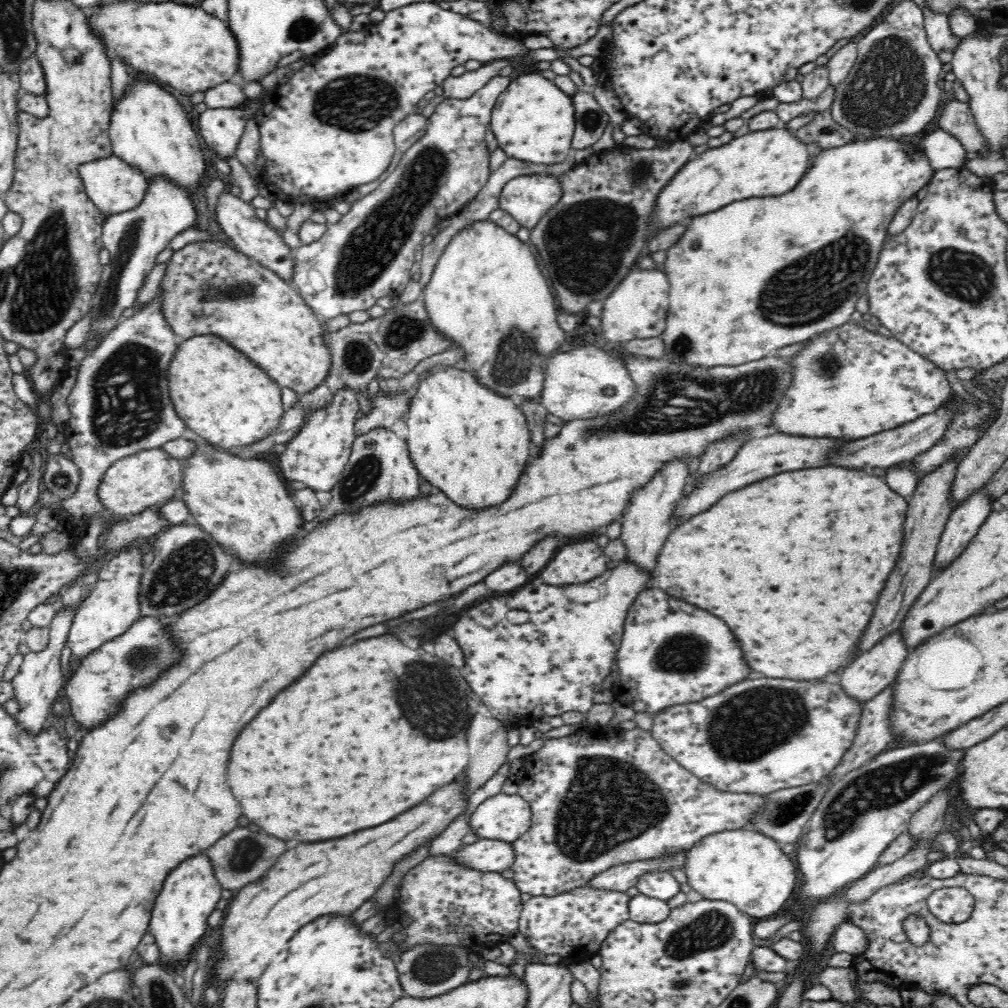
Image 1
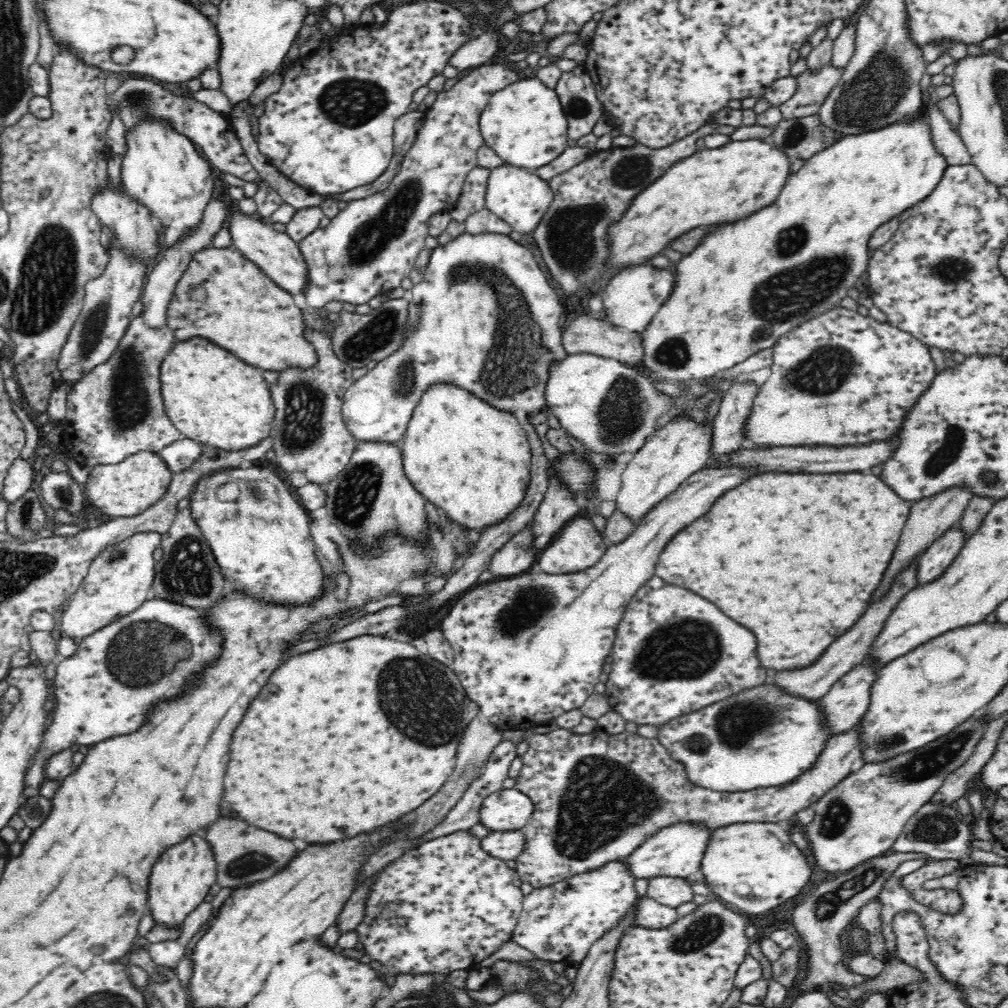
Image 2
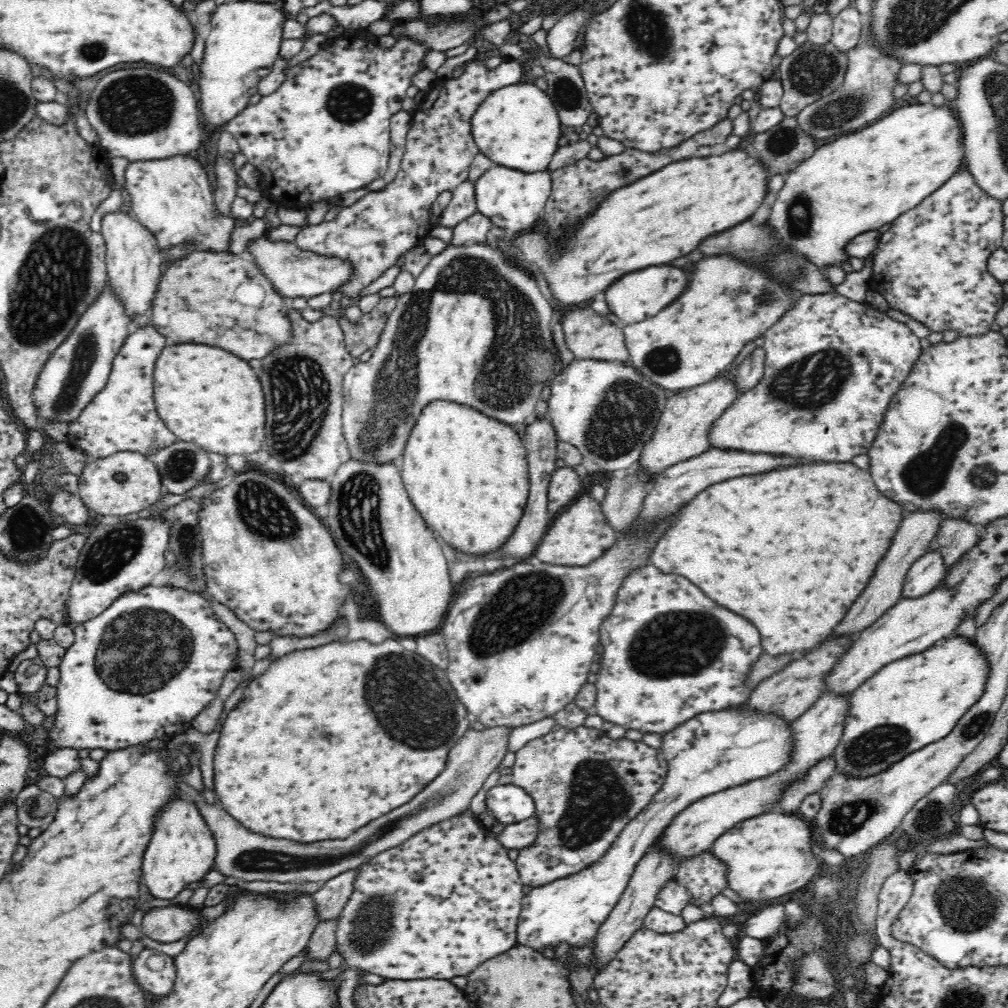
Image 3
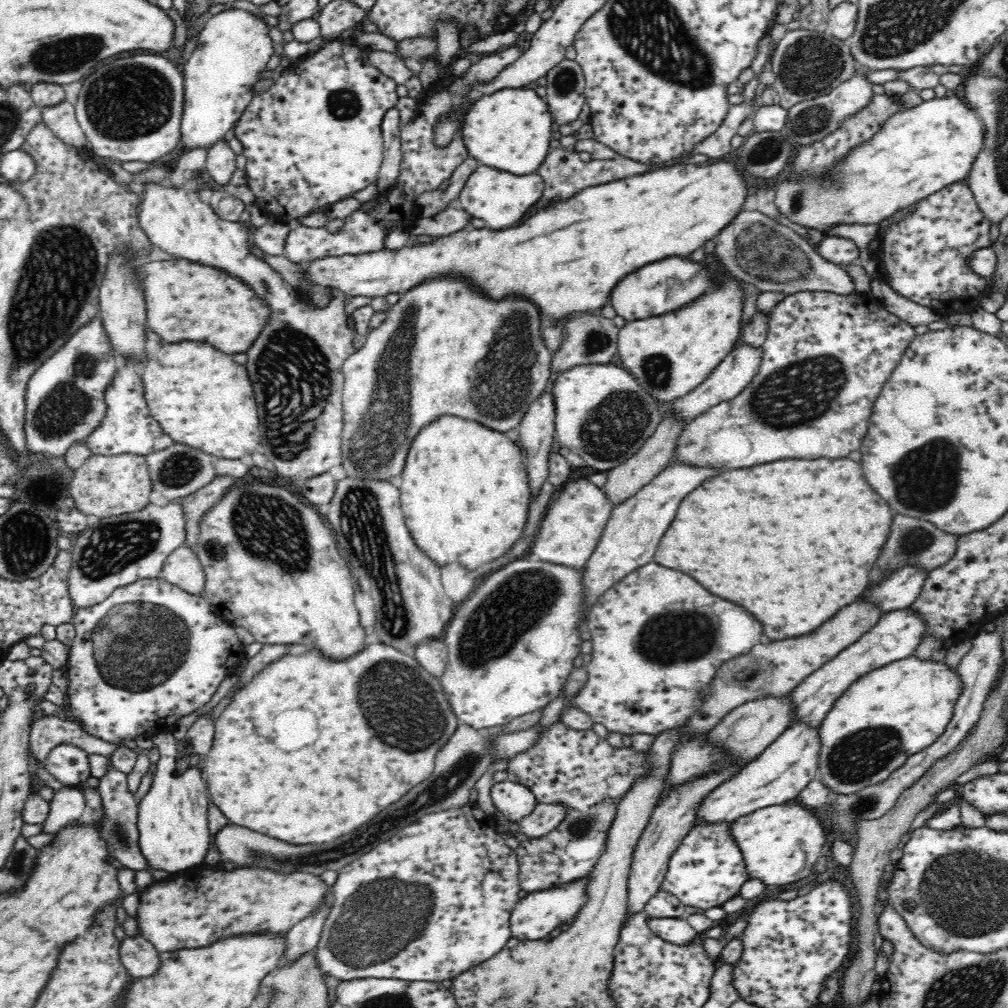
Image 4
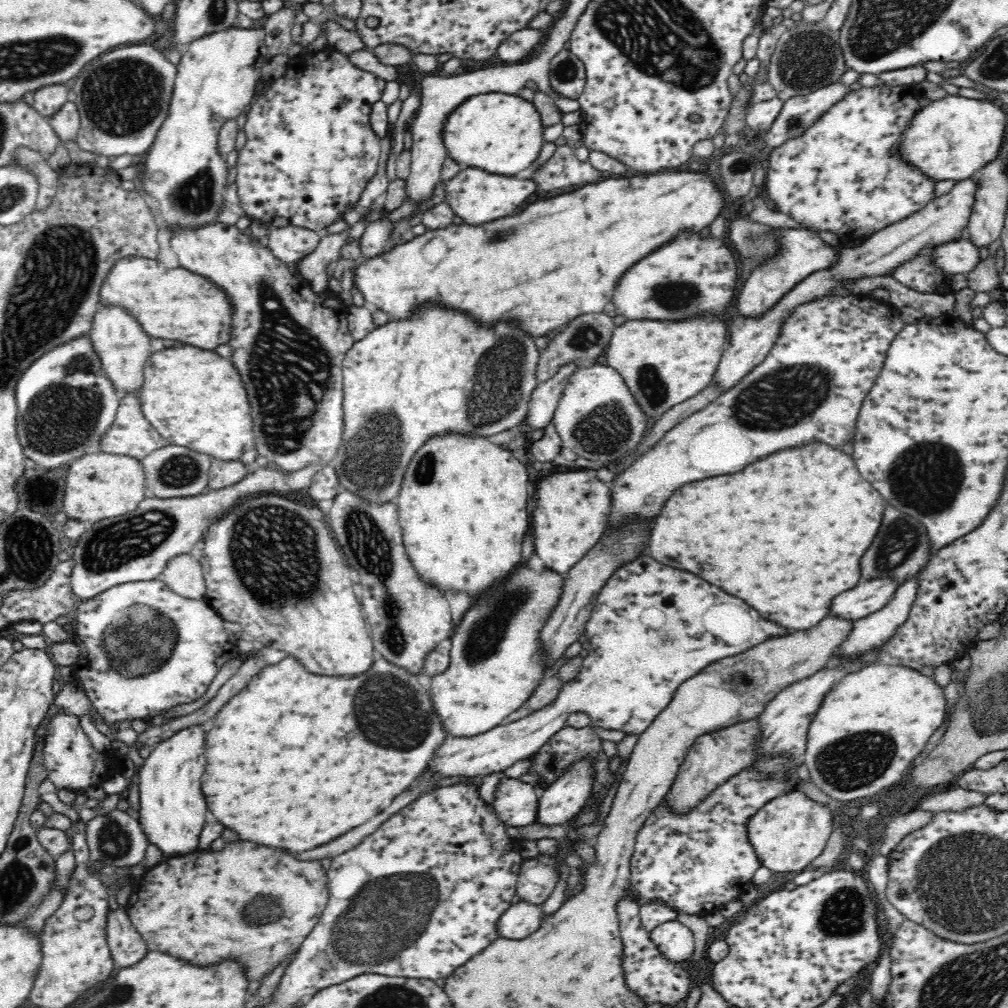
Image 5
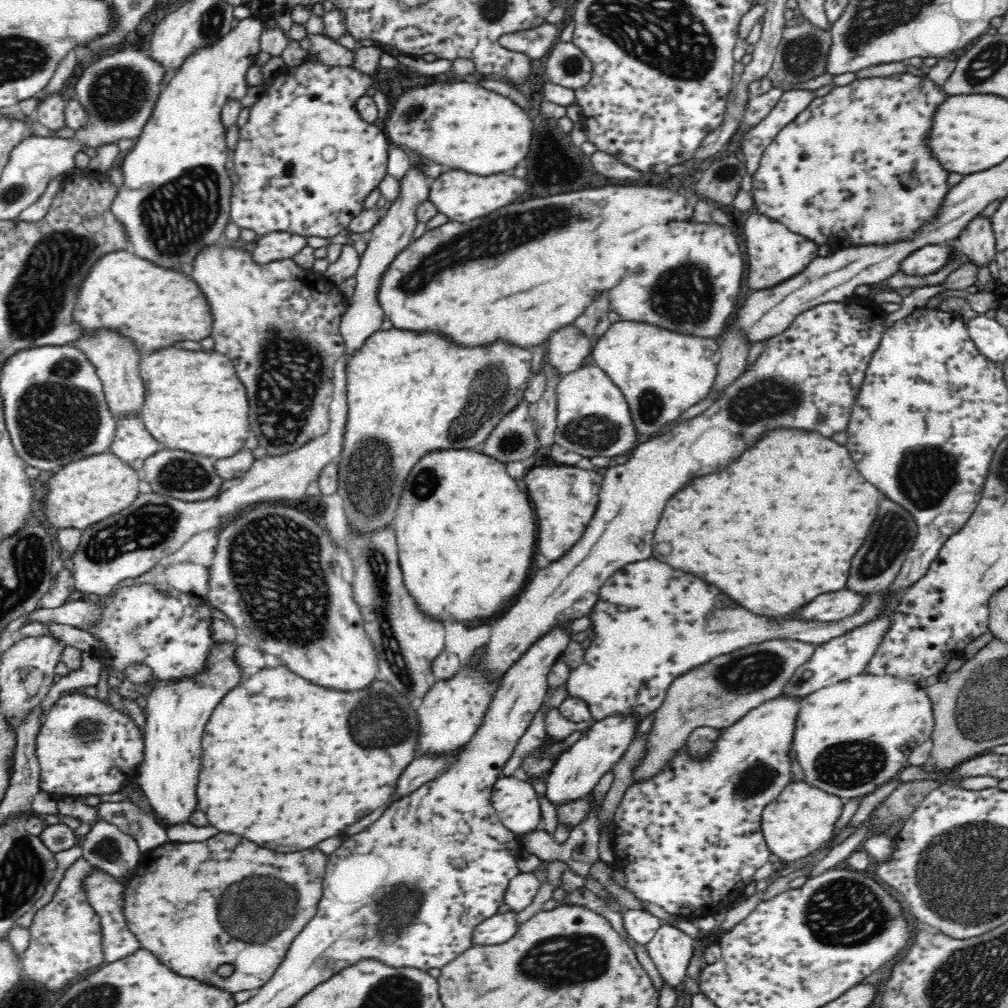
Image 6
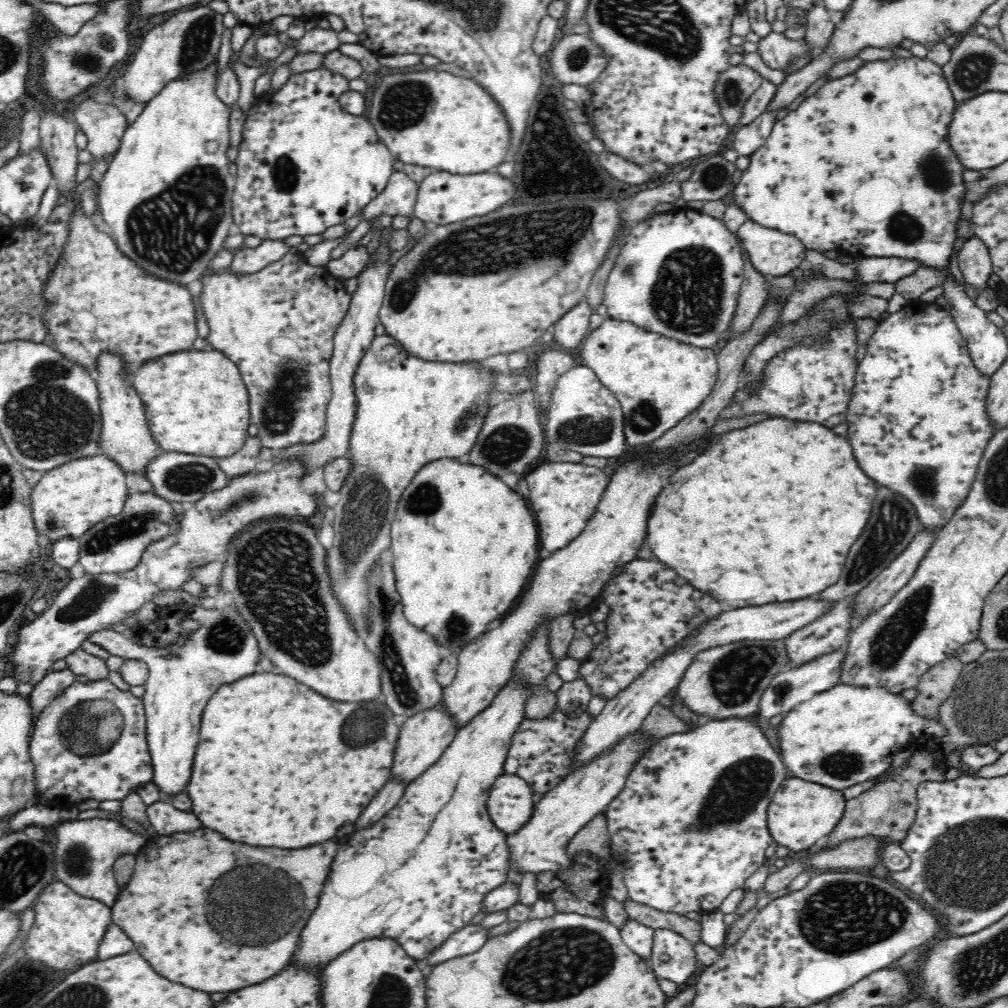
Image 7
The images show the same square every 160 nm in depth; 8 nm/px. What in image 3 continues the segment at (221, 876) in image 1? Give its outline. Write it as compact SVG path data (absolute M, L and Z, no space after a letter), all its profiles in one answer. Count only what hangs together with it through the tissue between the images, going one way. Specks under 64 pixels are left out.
M486 727L484 730L468 729L462 738L450 749L443 773L440 773L412 802L392 810L390 814L370 822L352 838L346 840L328 840L328 842L288 842L268 838L264 834L254 834L248 828L240 826L240 822L232 820L232 816L216 806L204 802L202 794L196 794L194 802L202 819L211 831L217 846L214 868L224 876L233 876L246 882L264 880L264 882L294 882L308 880L323 884L330 878L344 871L358 868L374 855L398 846L413 838L419 831L430 825L455 817L459 813L468 812L470 801L482 788L486 778L497 770L508 751L508 734L510 727Z

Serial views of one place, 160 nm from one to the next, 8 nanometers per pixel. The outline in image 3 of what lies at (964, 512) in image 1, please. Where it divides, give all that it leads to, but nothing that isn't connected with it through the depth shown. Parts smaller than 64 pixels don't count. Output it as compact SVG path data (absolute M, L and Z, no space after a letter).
M929 550L912 564L906 574L902 597L919 598L936 589L945 578L946 563L939 550Z

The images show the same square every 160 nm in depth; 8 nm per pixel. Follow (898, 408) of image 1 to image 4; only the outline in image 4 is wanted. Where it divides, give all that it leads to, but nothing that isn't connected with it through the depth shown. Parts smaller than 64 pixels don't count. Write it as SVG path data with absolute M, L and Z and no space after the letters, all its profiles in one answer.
M804 291L786 295L769 314L766 332L766 340L761 346L762 361L752 382L738 396L713 406L708 409L708 412L696 417L683 428L677 440L679 450L677 460L687 462L692 466L711 466L727 470L766 464L766 462L784 460L784 458L844 458L848 456L850 452L862 446L868 425L870 425L869 418L874 403L884 388L884 384L888 382L894 369L900 364L904 351L916 336L914 328L883 309L878 299L858 292L841 295L834 294L834 292Z

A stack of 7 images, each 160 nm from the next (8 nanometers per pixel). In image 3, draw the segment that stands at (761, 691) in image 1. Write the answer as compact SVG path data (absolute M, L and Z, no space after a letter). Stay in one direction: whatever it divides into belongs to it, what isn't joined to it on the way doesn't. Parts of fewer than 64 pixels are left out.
M746 704L732 706L720 711L704 712L676 726L674 730L662 734L661 753L668 763L668 772L664 786L654 795L652 802L620 832L618 840L610 846L606 854L598 861L566 878L556 879L547 885L533 888L522 898L521 913L517 924L517 944L530 947L540 953L546 947L554 950L562 942L570 949L590 945L599 926L608 918L619 898L624 894L636 865L663 834L663 830L672 822L678 812L690 804L717 792L740 786L756 779L780 772L791 761L793 755L792 722L787 722L781 714L752 711Z

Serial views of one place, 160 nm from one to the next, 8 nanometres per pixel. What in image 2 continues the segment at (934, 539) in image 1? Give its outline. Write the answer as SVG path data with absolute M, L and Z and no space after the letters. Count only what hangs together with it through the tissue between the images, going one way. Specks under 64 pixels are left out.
M919 557L914 558L914 561L905 570L902 570L898 577L895 577L891 590L887 591L887 594L882 596L878 602L874 602L868 608L868 612L844 636L840 636L815 663L801 669L778 671L775 684L787 690L788 693L798 695L808 701L822 699L828 694L836 681L839 681L844 674L850 672L854 666L858 666L862 660L867 658L876 638L884 630L884 624L886 624L890 613L900 604L900 600L904 600L906 594L910 594L920 584L918 583L918 564L920 564Z

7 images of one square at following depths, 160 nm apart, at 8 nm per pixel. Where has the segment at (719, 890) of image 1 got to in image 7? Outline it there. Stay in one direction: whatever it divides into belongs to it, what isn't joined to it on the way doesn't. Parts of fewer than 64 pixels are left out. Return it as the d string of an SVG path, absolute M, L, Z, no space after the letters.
M790 775L770 799L767 808L768 831L773 842L786 847L789 852L809 849L831 834L844 814L845 804L842 791Z

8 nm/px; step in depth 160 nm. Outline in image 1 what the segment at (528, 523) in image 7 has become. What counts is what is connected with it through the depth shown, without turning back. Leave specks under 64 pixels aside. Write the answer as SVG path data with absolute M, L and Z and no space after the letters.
M461 365L426 371L409 406L408 448L414 466L430 484L466 508L504 502L528 460L530 430L524 412L510 397L494 394Z

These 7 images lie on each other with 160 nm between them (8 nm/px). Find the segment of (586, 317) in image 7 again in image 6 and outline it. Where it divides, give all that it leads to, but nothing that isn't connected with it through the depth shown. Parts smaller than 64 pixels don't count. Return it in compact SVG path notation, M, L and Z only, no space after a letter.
M572 323L554 331L548 339L548 364L552 365L558 382L568 373L583 366L594 345L594 341L578 333Z

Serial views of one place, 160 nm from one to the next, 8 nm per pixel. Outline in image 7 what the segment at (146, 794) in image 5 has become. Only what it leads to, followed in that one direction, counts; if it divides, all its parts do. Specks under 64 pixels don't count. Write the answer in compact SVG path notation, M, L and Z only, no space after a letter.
M232 605L226 608L207 610L205 607L192 606L189 618L202 623L202 628L192 633L185 641L180 641L179 645L154 649L140 646L127 638L126 635L113 630L100 630L92 635L86 636L86 640L98 644L102 647L102 655L121 656L123 659L143 660L149 668L149 677L145 682L146 693L142 696L142 704L146 715L146 740L150 758L152 759L152 783L158 787L162 794L162 800L171 803L176 794L184 792L190 776L192 776L192 762L194 762L194 752L198 746L200 738L200 718L202 712L210 700L210 696L226 682L236 682L244 676L254 674L254 666L258 662L258 642L254 634L250 632L248 624L240 618L236 608Z

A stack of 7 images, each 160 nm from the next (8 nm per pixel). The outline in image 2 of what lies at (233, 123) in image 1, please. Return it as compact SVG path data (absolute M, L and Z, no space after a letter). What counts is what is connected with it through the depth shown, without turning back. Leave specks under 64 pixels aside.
M133 76L129 80L124 80L114 94L108 97L108 107L110 112L113 108L120 109L120 117L124 121L126 128L134 127L145 117L154 117L154 119L164 119L174 125L174 129L180 134L187 136L194 145L199 146L204 151L203 156L206 161L211 163L218 170L234 174L242 178L245 182L254 182L257 185L257 191L254 196L254 202L257 204L257 217L268 220L274 216L275 212L282 206L283 198L279 192L276 192L272 185L268 184L248 161L235 133L234 126L228 116L215 112L202 102L197 102L194 98L184 98L184 96L174 96L170 91L164 90L163 86L158 86L150 80L145 80L144 76Z

